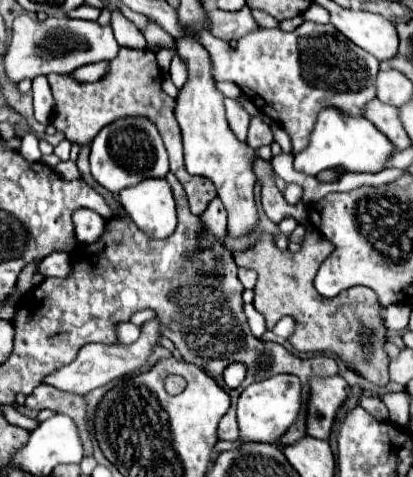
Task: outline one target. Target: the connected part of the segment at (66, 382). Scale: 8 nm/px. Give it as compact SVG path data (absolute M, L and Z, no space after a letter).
M153 318L151 322L145 322L141 326L141 336L135 344L131 346L121 346L121 344L87 344L79 350L77 358L63 366L63 370L57 370L53 374L49 374L45 378L47 384L59 388L59 390L65 390L65 392L75 392L75 394L87 394L99 386L105 386L113 380L121 380L133 372L137 372L145 362L147 358L153 354L153 350L159 346L161 342L161 320L159 318Z

